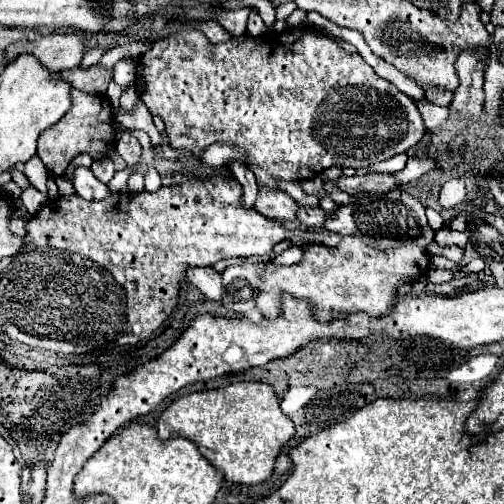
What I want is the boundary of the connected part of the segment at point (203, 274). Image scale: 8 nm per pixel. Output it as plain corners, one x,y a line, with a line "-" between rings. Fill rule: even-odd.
192,267
188,269
188,281
202,291
212,301
222,301
222,277
212,267

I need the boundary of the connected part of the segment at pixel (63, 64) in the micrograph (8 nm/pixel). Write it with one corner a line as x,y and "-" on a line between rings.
50,33
38,37
36,41
14,43
6,51
6,65
14,61
20,53
34,55
50,73
60,73
64,69
78,67
82,61
84,41
72,33

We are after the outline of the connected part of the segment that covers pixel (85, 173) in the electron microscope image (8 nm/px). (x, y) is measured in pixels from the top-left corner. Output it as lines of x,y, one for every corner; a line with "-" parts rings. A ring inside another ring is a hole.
78,167
74,171
72,177
72,185
76,189
76,193
86,199
86,201
102,201
104,197
108,197
108,185
104,185
102,181
98,181
92,171
88,167

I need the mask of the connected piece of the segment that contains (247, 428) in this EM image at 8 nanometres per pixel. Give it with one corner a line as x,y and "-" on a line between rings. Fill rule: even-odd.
242,381
242,383
232,383
220,389
212,391
196,391
190,395
184,395
176,399
158,419
156,423
158,437
162,441
172,439
182,435
184,439
194,441
200,445
200,453
224,475
224,481
230,483
244,483
244,485
256,485
266,481
272,475
276,455
280,455
280,449
294,437
294,423
290,417
286,417
280,409
280,403
272,391
270,385
266,383
252,383
252,381

